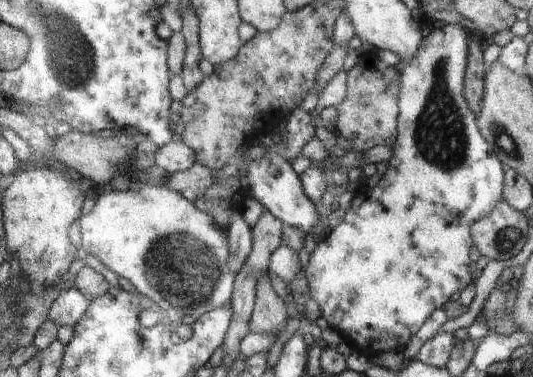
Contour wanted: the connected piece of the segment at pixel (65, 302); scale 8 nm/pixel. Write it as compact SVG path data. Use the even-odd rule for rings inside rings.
M76 288L62 291L51 304L48 319L58 327L74 326L86 314L89 300Z

